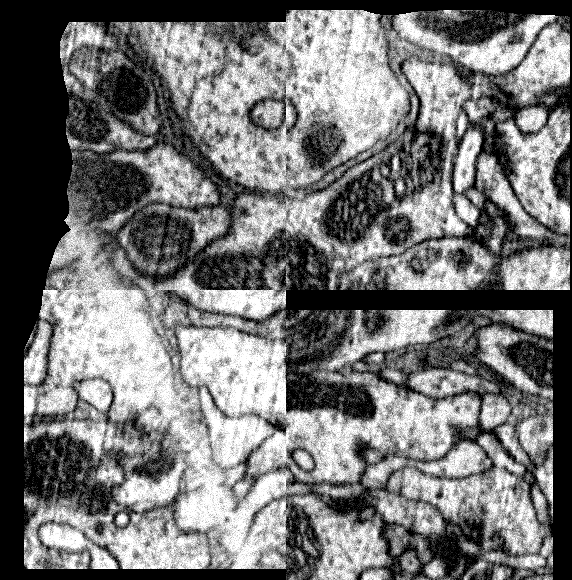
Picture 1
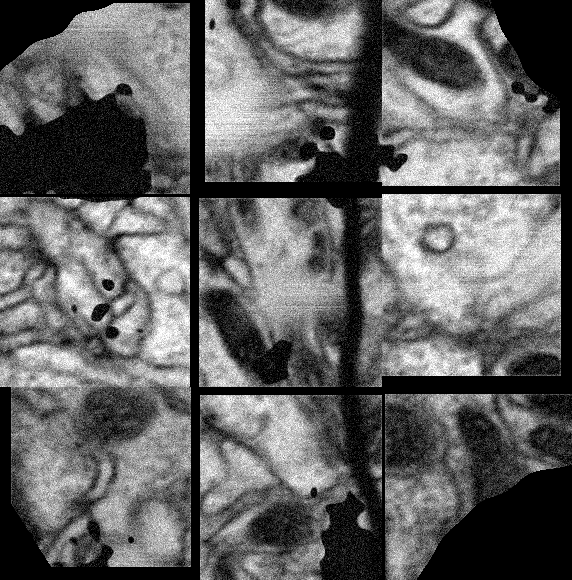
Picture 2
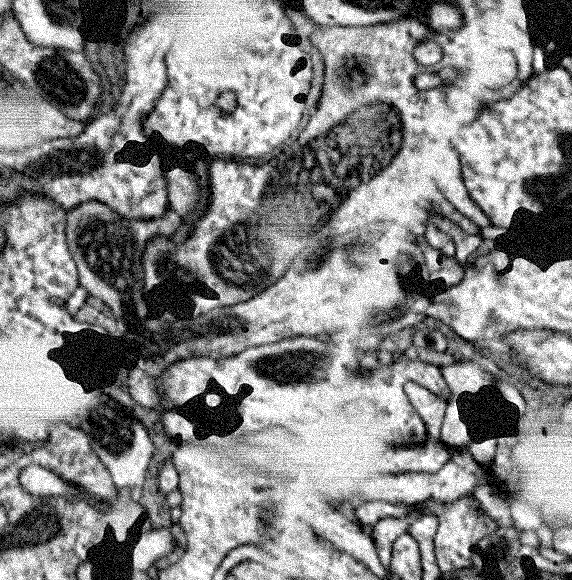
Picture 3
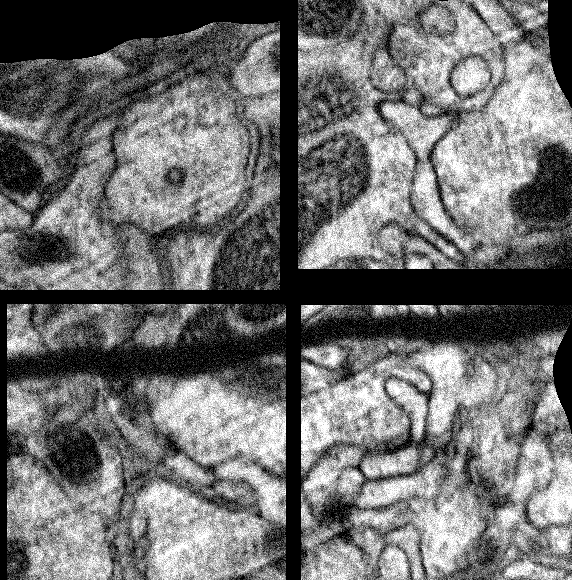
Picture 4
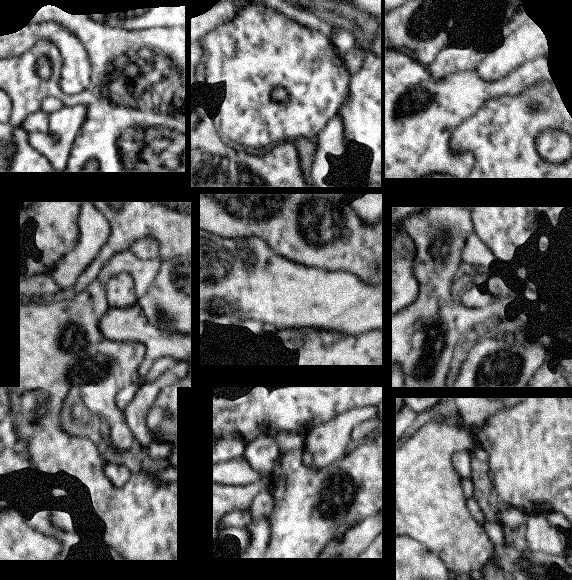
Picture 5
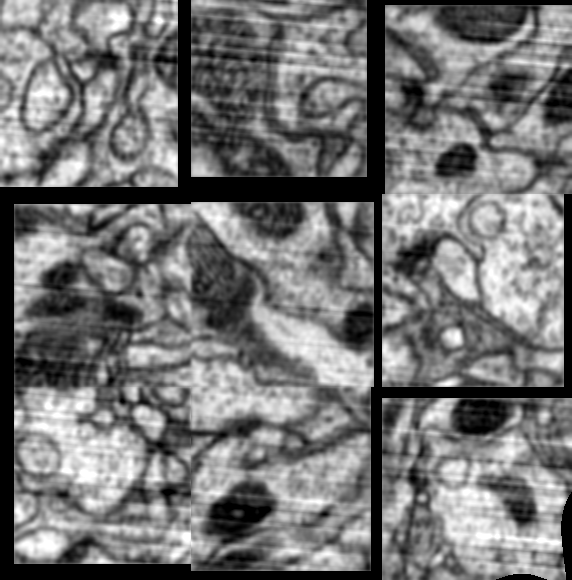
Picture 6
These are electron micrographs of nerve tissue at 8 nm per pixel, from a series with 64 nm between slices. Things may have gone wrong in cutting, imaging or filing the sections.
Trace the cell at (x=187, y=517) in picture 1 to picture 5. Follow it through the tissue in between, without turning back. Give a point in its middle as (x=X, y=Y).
(x=513, y=517)

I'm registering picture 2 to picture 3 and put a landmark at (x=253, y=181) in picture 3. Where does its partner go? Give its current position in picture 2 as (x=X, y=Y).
(x=376, y=275)

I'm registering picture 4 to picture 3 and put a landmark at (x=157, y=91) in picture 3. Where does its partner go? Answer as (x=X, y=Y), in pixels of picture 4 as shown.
(x=105, y=173)

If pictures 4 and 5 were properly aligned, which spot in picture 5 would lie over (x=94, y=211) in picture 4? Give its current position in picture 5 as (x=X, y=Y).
(x=364, y=92)

